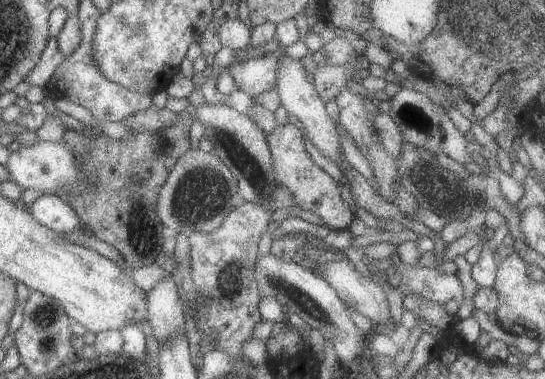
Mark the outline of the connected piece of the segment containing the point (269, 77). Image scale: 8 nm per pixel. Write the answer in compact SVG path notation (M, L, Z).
M268 52L262 57L253 57L246 63L230 67L237 87L250 95L259 95L275 88L280 73L279 52Z

